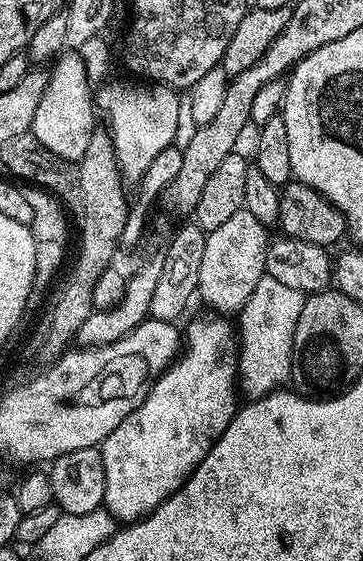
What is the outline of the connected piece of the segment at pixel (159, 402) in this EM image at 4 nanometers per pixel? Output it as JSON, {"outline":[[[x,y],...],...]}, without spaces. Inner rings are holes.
{"outline":[[[213,313],[213,323],[221,323],[225,331],[193,331],[192,321],[184,324],[183,354],[156,379],[143,405],[123,417],[100,445],[105,478],[103,507],[118,524],[145,519],[162,499],[172,497],[239,410],[239,331],[224,315]]]}

